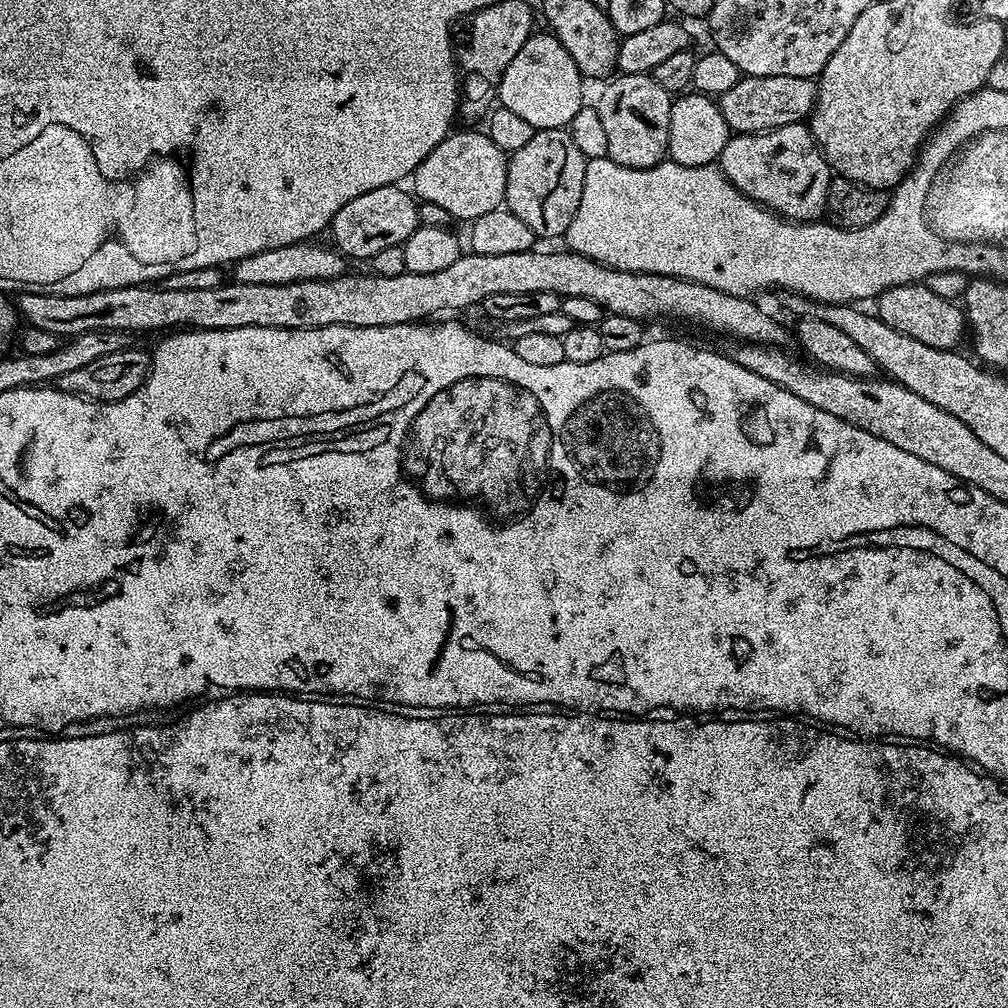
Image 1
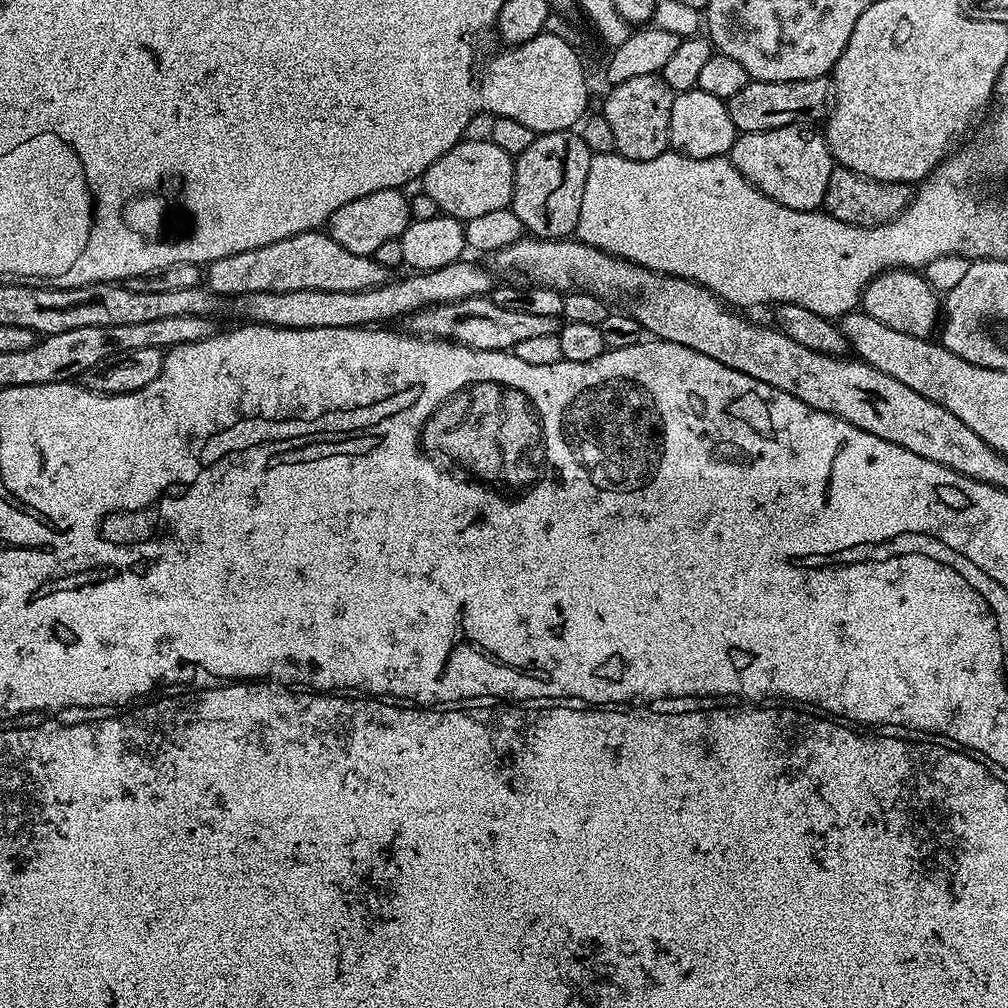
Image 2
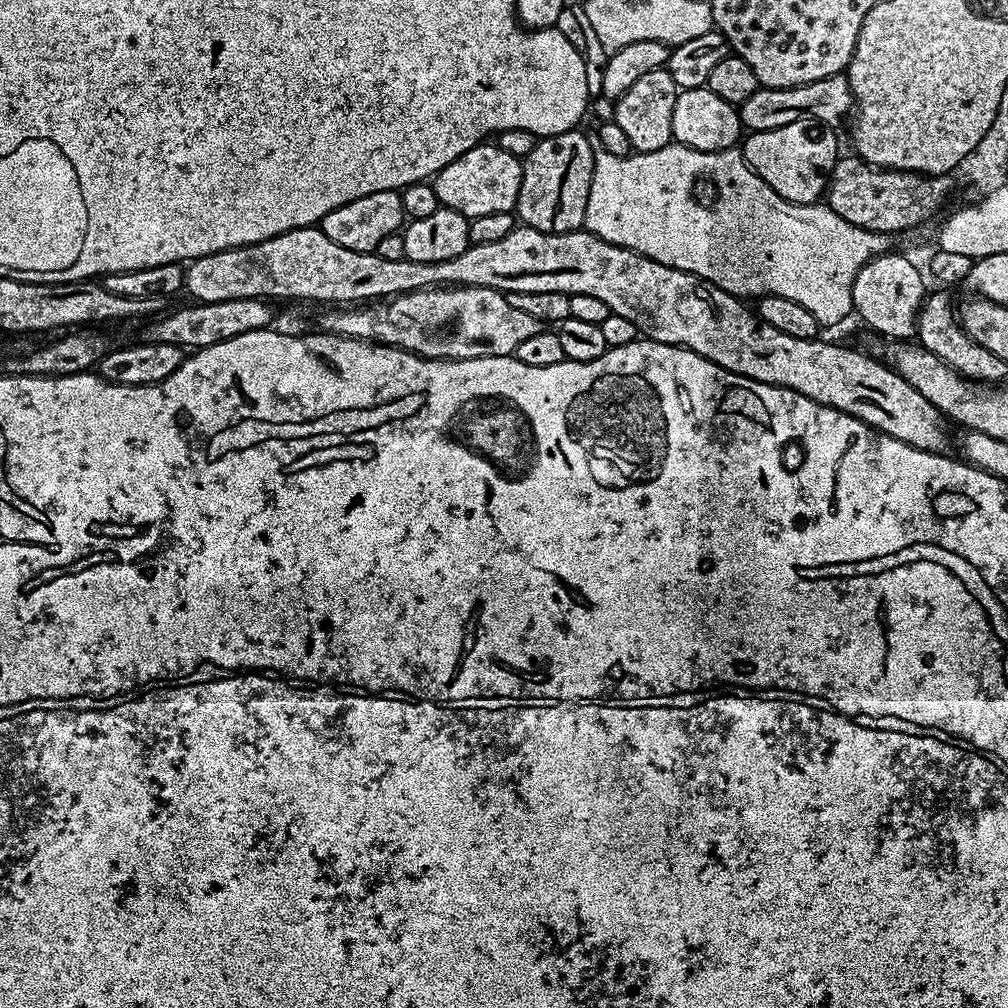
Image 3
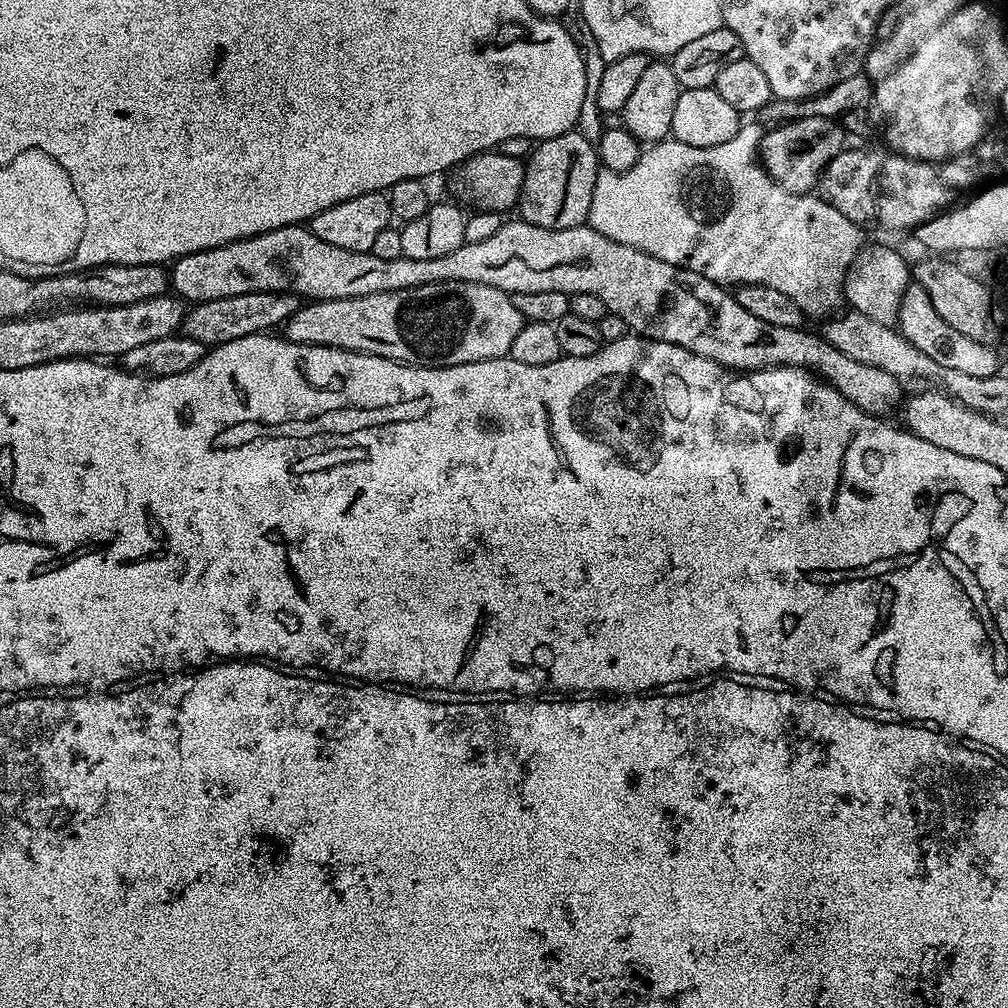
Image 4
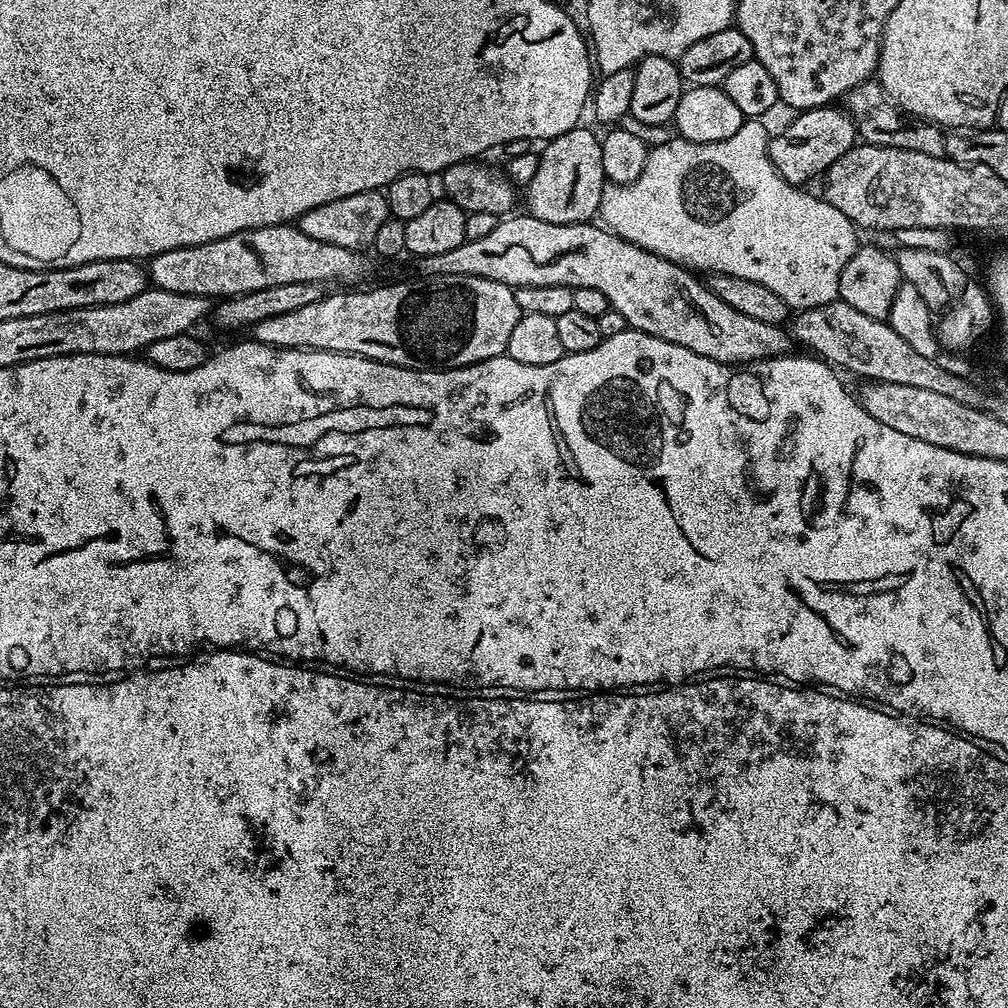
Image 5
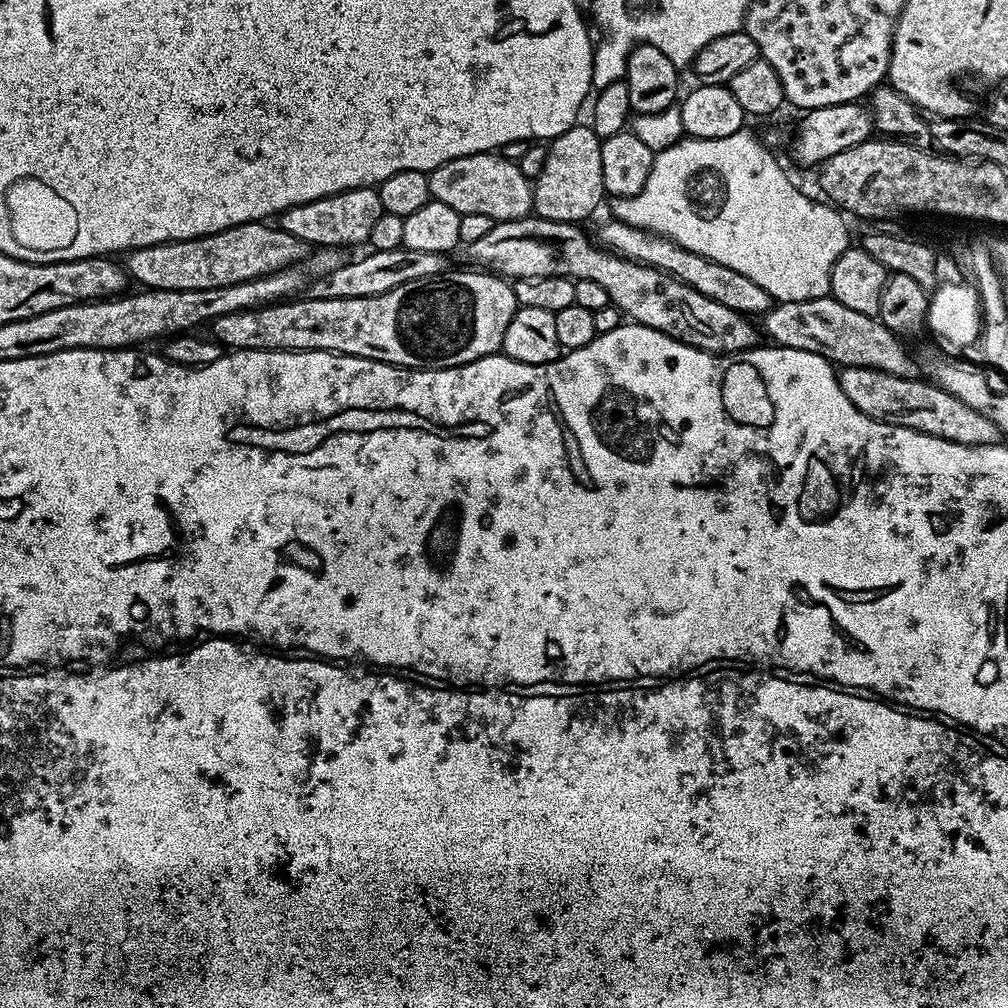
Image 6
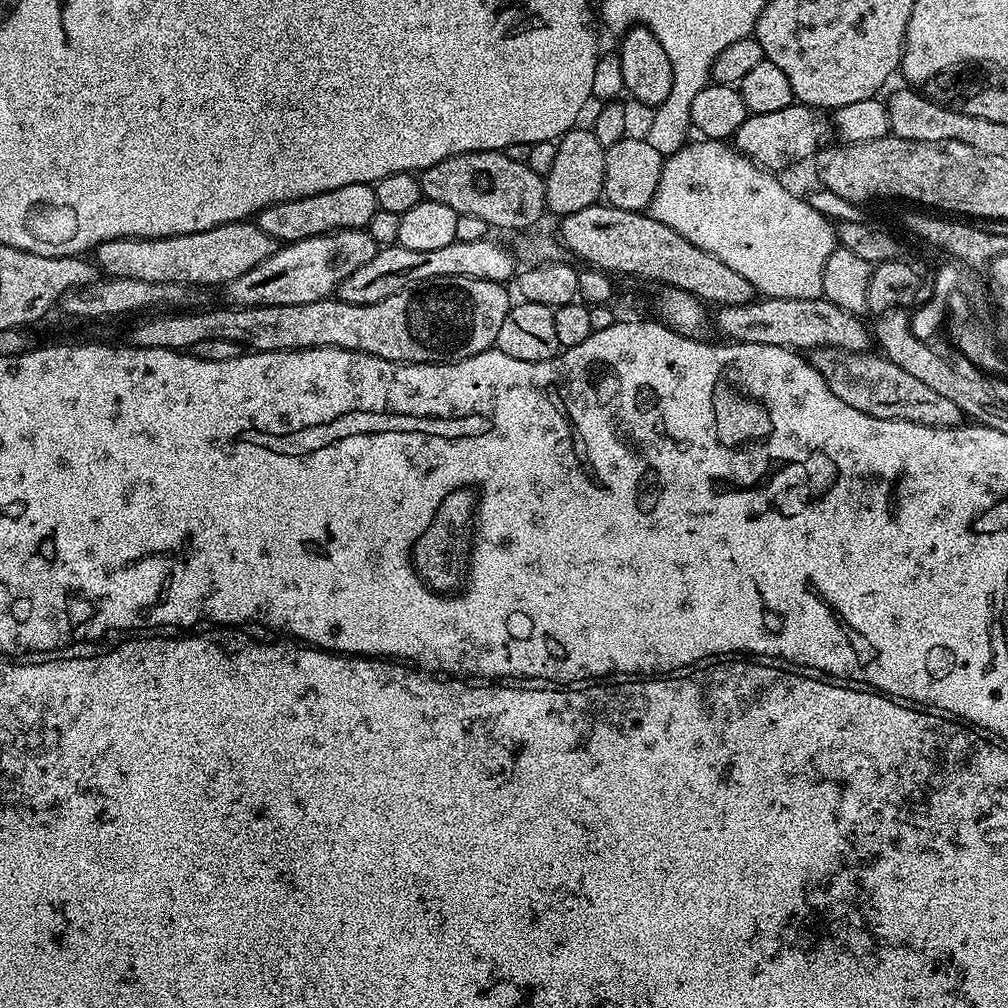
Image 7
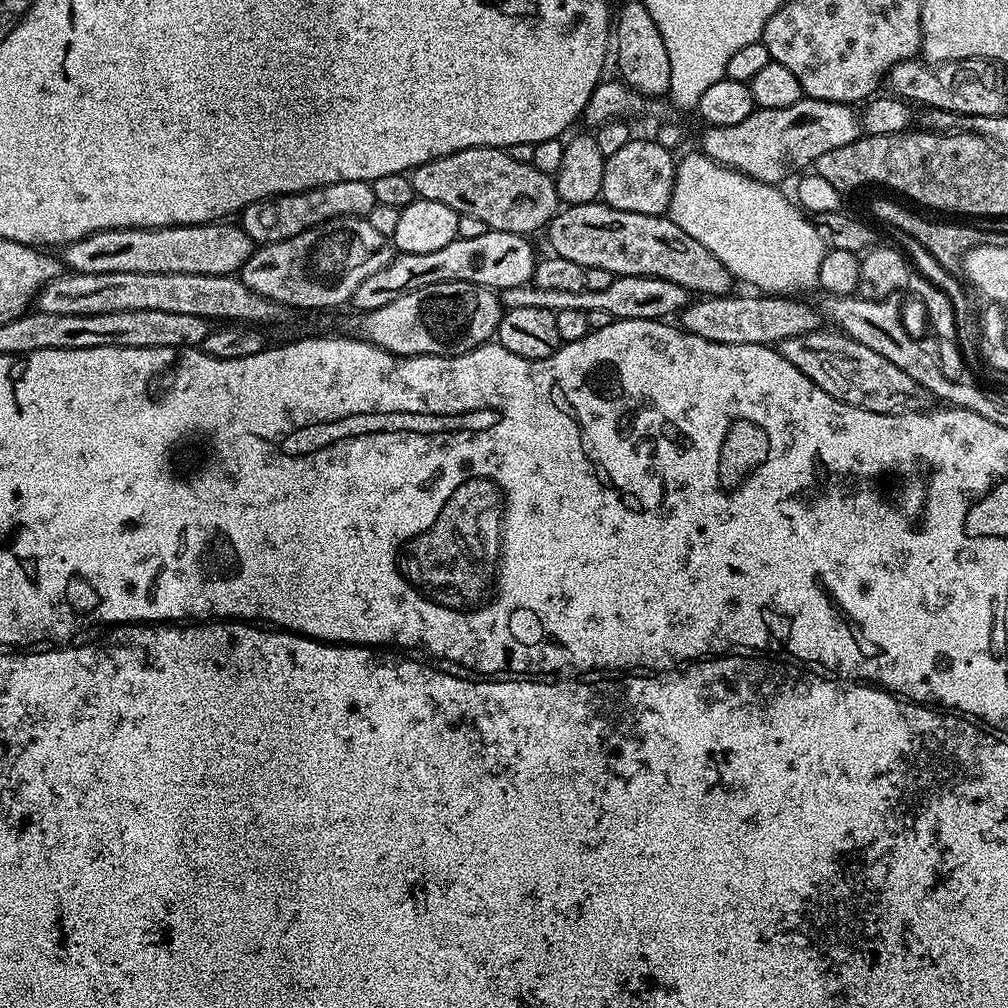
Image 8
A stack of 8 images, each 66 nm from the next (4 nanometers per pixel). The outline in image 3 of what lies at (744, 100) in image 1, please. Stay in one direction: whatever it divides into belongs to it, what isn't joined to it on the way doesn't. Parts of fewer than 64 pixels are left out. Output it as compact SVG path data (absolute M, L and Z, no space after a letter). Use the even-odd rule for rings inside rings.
M841 74L822 78L818 82L810 82L793 88L761 88L757 87L750 98L738 105L741 125L748 132L762 130L778 130L778 126L790 126L790 122L799 120L817 120L819 124L839 125L844 115L854 108L852 91L848 85L847 75Z

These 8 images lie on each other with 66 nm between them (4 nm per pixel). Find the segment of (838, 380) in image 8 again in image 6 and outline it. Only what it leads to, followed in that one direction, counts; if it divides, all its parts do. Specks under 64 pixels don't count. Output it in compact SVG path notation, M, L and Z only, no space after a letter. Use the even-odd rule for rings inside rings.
M862 366L841 367L838 375L842 394L846 394L846 398L850 398L850 402L854 402L854 406L858 406L858 410L871 420L906 426L915 432L959 444L995 444L1001 439L998 426L994 426L990 418L978 414L978 410L970 410L966 402L954 398L954 394L946 394L946 390L927 379L898 378L894 374Z

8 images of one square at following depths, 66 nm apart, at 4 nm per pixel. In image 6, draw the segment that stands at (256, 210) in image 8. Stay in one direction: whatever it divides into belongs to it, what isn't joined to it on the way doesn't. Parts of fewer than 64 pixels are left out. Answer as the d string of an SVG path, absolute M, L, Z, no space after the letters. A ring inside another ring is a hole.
M355 188L339 192L326 198L318 198L314 202L306 202L302 206L288 208L280 213L278 226L286 230L286 234L294 234L304 245L316 244L317 249L343 249L344 244L364 244L370 238L370 230L374 230L378 218L385 210L376 188Z

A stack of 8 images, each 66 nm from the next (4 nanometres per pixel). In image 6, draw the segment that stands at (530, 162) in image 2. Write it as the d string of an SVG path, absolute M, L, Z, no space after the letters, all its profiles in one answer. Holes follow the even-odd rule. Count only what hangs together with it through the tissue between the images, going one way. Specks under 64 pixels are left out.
M577 122L570 130L566 130L555 140L547 145L548 157L546 158L546 166L542 166L542 174L535 177L534 187L532 190L532 204L534 207L535 215L539 216L542 220L553 220L554 222L562 222L563 224L579 225L580 220L584 220L596 207L600 204L600 199L605 199L606 193L604 191L604 183L602 182L602 150L600 149L601 139L594 134L594 130L587 123Z

